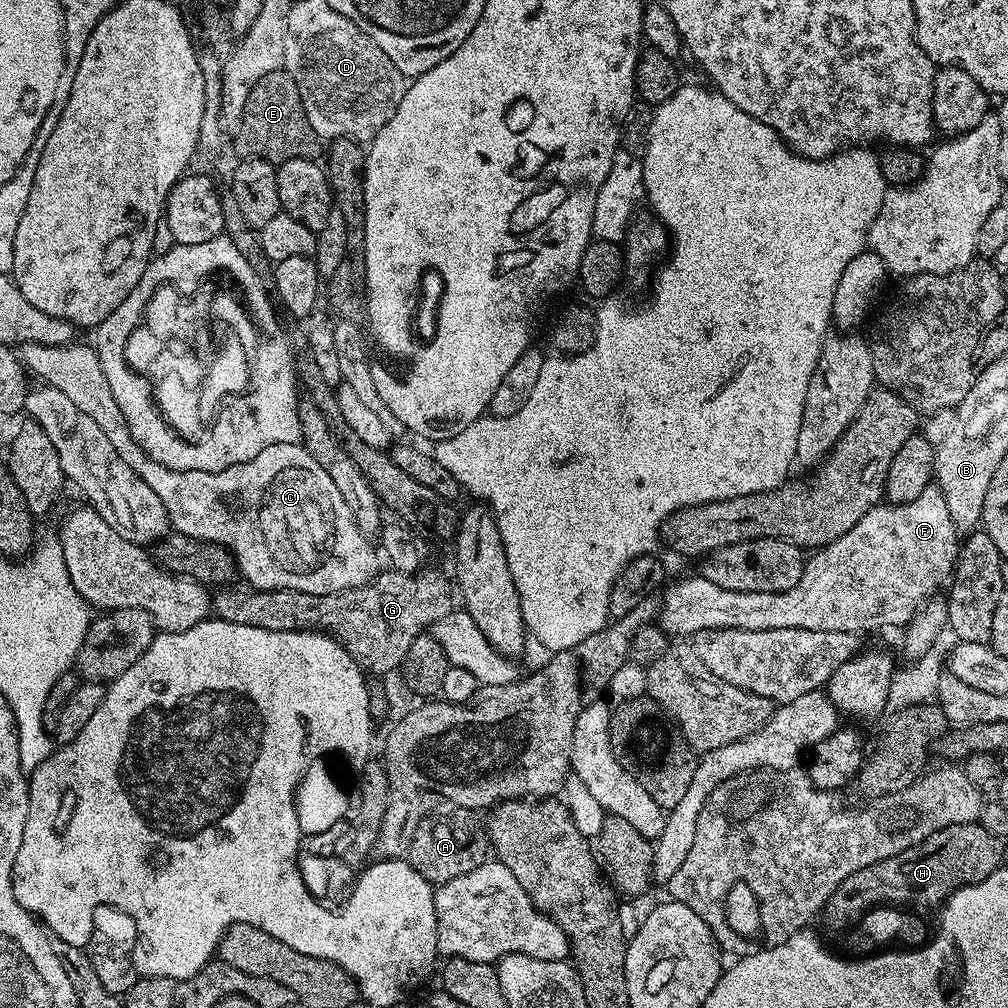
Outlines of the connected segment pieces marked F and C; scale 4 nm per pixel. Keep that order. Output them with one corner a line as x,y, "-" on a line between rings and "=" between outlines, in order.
931,486
918,495
918,498
908,504
894,504
881,502
875,508
871,508
868,513
861,518
858,526
846,530
842,538
824,545
823,548
817,548
811,553
812,557
804,560
804,569
802,578
798,578
798,583
790,586
790,590
785,592
739,592
738,590
726,590
722,586
714,586
703,574
688,576
685,580
680,580
677,584
669,583
663,589
662,597
658,604
658,625
668,636
680,636
676,638
692,638
697,632
704,632
707,628
737,628
738,630
818,630
819,632
855,632
865,634
864,632
876,632
879,628
897,628
903,629
911,620
916,617
917,612
924,607
927,600
933,599
937,595
936,587
940,583
947,581
954,571
956,558
960,554
960,545
962,543
961,533
958,531
955,522
950,518
950,510
946,510
944,495
939,487
=
91,343
21,344
18,355
33,377
41,376
44,379
41,381
47,387
62,390
62,394
66,394
66,398
70,398
70,402
74,402
74,406
82,410
82,414
94,418
94,422
102,426
106,438
110,438
110,446
118,450
118,458
122,458
122,462
126,462
126,466
138,473
142,482
146,482
146,486
150,486
150,490
154,490
154,494
162,498
169,523
179,535
220,544
234,557
237,573
241,577
245,576
253,589
262,592
275,588
298,590
311,596
334,594
368,584
381,571
381,553
374,547
373,541
364,536
362,530
358,530
354,514
350,514
350,506
346,506
346,498
342,498
342,493
338,486
334,486
330,474
326,474
326,470
318,466
318,462
305,450
303,443
266,446
262,454
241,464
226,466
217,472
174,472
154,462
140,449
138,442
133,440
126,418
118,406
118,398
114,398
114,393
110,391
110,382
106,382
106,374
102,374
102,362
98,362
98,354

